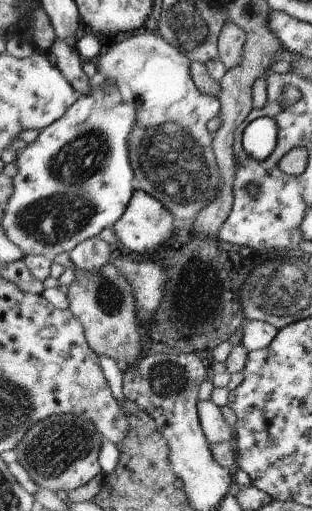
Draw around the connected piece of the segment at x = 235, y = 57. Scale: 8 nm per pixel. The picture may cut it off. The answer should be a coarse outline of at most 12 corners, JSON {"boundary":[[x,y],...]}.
{"boundary":[[228,19],[217,59],[225,69],[241,63],[246,31]]}

